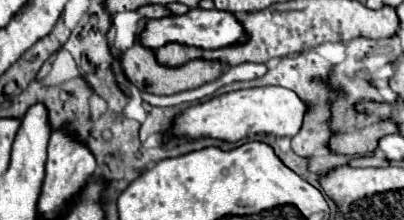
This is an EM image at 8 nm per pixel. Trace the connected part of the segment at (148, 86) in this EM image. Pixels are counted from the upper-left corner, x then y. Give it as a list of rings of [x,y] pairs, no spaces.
[[[136,42],[130,50],[126,50],[122,54],[122,70],[126,74],[126,78],[140,88],[142,92],[150,92],[150,94],[178,94],[184,90],[192,90],[198,88],[206,82],[218,80],[222,76],[222,68],[224,64],[220,60],[204,60],[204,58],[196,58],[192,62],[186,62],[184,66],[160,66],[160,62],[156,62],[156,54],[154,50],[148,50],[146,46],[140,46],[140,42]]]

